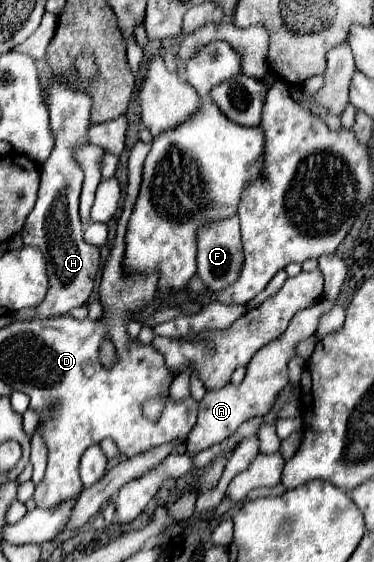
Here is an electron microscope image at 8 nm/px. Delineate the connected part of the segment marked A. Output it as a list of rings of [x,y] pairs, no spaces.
[[[321,300],[301,312],[297,312],[293,316],[293,320],[289,322],[289,328],[287,332],[277,338],[275,342],[267,344],[265,348],[261,348],[253,360],[249,362],[247,366],[247,374],[245,374],[245,380],[241,384],[225,384],[223,388],[219,390],[207,390],[203,400],[199,402],[199,418],[197,418],[197,424],[195,428],[189,432],[189,438],[187,438],[187,452],[193,456],[201,450],[207,450],[211,448],[213,444],[219,444],[223,442],[227,436],[231,436],[245,420],[249,418],[255,418],[255,416],[263,416],[271,410],[273,402],[277,400],[279,392],[289,384],[288,378],[288,365],[289,358],[295,356],[295,344],[313,336],[315,334],[315,328],[317,328],[317,322],[319,318],[329,312],[333,308],[333,302],[331,300]]]

